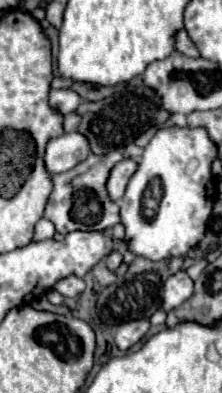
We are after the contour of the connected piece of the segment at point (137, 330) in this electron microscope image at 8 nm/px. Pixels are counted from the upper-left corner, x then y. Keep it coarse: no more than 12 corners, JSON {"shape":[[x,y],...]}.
{"shape":[[146,319],[122,323],[114,341],[128,351],[148,333]]}

